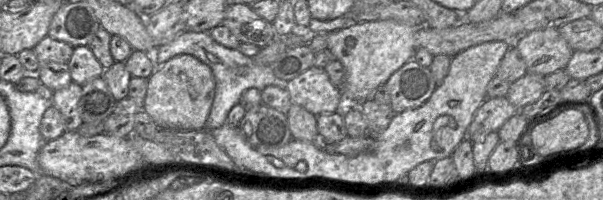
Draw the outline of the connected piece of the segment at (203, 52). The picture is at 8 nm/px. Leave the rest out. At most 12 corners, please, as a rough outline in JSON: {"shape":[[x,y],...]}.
{"shape":[[184,31],[152,56],[156,68],[190,54],[208,65],[216,91],[207,130],[227,123],[244,91],[286,88],[210,32]]}

